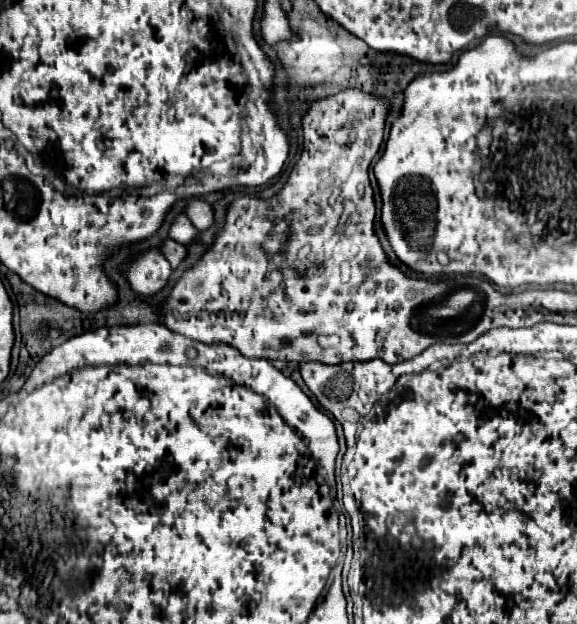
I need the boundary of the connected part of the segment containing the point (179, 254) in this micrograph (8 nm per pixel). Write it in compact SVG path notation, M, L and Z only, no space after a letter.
M166 239L162 245L160 245L160 251L162 251L162 255L170 261L170 265L176 269L178 267L178 263L184 259L184 255L186 255L186 247L184 245L180 245L180 243L176 243L174 239Z

